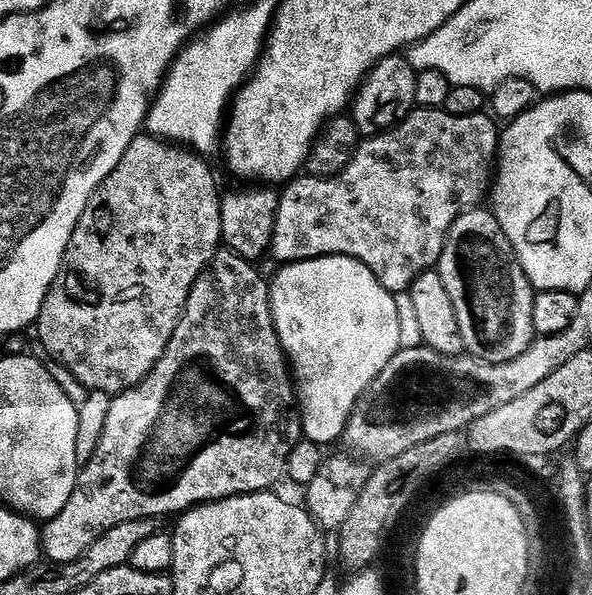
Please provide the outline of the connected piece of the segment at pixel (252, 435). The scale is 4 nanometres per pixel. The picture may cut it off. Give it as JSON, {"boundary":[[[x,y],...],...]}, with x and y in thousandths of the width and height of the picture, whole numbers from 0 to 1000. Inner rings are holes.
{"boundary":[[[356,445],[343,455],[324,479],[314,516],[307,523],[304,539],[291,560],[291,573],[284,573],[284,587],[277,600],[250,627],[250,634],[235,650],[209,657],[186,671],[182,701],[176,708],[176,728],[169,734],[169,748],[162,761],[137,787],[132,810],[127,817],[115,849],[100,866],[83,874],[79,886],[68,892],[71,924],[76,938],[91,946],[125,946],[144,934],[145,924],[157,916],[176,896],[196,889],[220,876],[231,872],[265,874],[267,866],[294,866],[313,862],[326,854],[340,852],[343,845],[360,845],[363,839],[387,839],[392,832],[419,832],[426,825],[456,825],[461,812],[476,798],[490,763],[497,758],[497,724],[500,731],[500,697],[490,692],[497,671],[490,666],[493,657],[493,624],[486,615],[485,598],[480,595],[459,548],[459,531],[454,518],[444,511],[422,476],[414,476],[389,449]]]}

